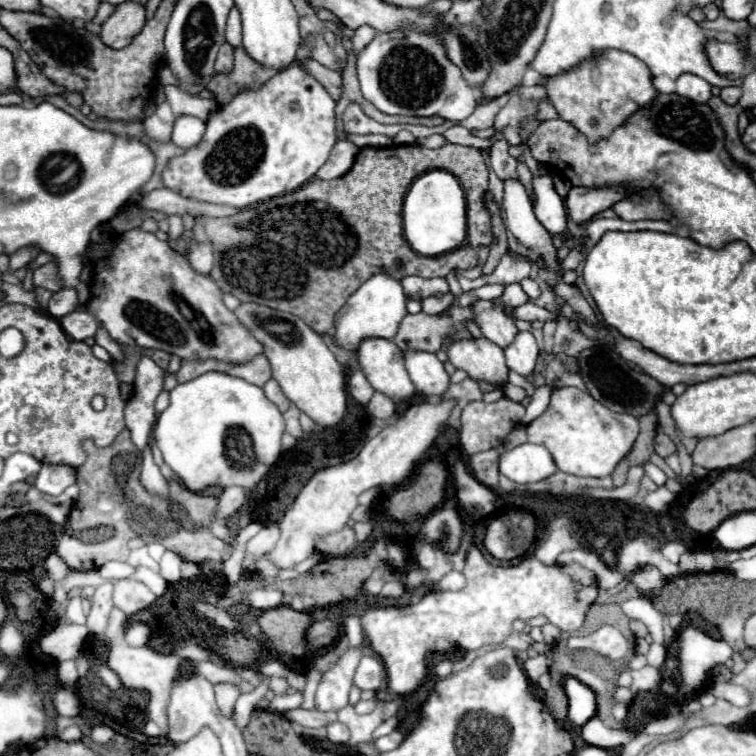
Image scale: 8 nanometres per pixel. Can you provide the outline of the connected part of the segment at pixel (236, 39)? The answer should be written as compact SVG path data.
M233 7L231 13L229 13L225 39L227 39L227 43L231 47L239 47L241 45L241 15L239 15L239 9L237 7Z

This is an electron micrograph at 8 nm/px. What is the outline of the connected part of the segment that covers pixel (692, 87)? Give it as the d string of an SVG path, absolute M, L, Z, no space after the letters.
M681 75L677 81L677 95L691 99L693 103L705 105L711 99L711 85L697 75Z

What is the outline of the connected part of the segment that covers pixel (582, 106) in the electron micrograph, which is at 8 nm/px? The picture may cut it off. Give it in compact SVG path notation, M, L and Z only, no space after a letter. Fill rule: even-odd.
M607 51L565 75L549 77L545 89L559 117L583 133L591 145L607 139L617 127L629 123L633 113L649 107L657 97L649 67L625 51Z

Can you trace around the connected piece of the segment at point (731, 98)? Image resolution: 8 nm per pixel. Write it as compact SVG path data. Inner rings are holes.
M737 85L721 89L721 99L723 99L727 105L737 103L737 101L739 101L739 97L741 97L741 87L737 87Z

